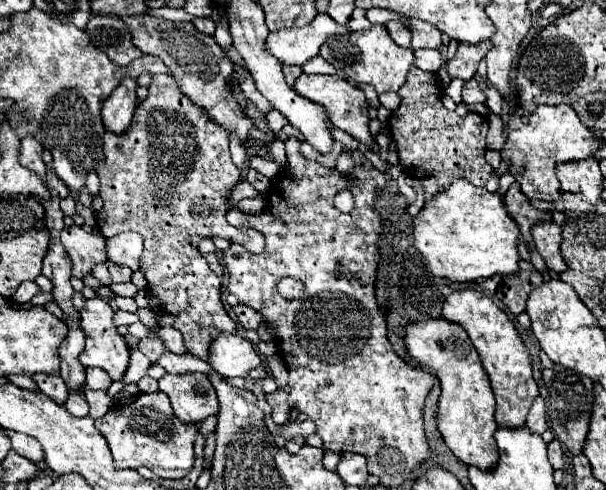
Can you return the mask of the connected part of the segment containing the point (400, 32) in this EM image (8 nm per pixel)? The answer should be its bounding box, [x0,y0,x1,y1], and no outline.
[386,21,410,47]

